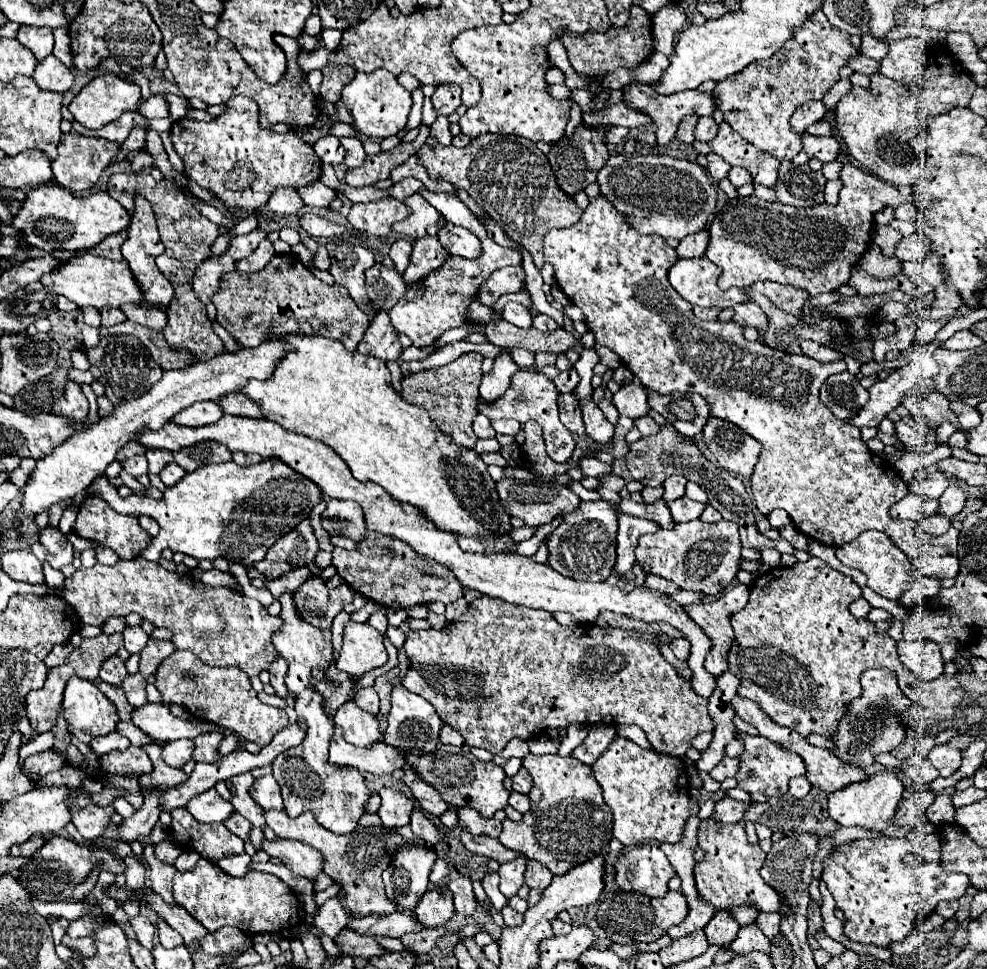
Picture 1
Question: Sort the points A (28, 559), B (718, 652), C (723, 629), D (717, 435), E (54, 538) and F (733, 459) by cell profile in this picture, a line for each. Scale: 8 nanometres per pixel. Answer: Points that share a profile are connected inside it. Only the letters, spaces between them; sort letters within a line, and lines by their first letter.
A
B C
D F
E

